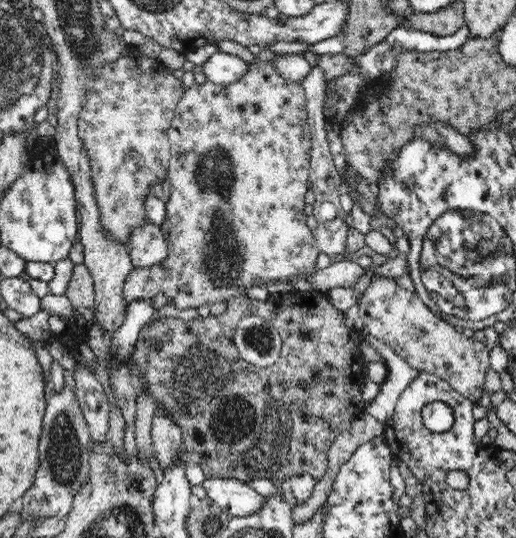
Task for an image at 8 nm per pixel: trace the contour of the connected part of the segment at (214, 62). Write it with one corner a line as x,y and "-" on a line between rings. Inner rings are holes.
223,51
216,52
202,65
207,80
222,86
240,80
248,69
249,64
244,60

